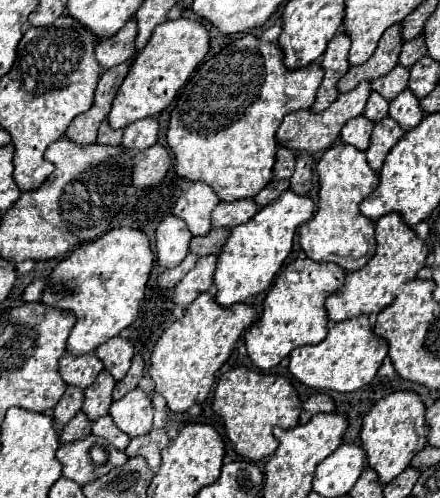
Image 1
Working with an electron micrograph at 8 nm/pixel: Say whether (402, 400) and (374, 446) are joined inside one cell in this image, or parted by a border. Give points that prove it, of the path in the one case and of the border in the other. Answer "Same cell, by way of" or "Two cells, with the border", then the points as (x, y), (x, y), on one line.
Same cell, by way of (383, 433), (371, 441)

